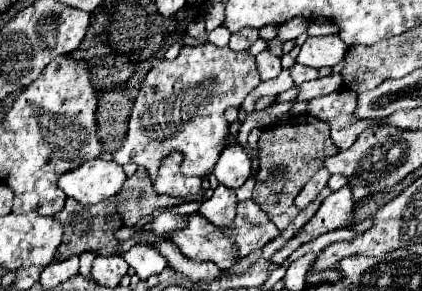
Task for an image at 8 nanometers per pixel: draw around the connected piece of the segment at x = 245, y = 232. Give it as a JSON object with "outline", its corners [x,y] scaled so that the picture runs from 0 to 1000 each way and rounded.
{"outline":[[[595,684],[562,704],[557,787],[528,787],[543,814],[557,814],[566,883],[585,883],[604,856],[623,856],[637,828],[661,814],[661,787]]]}

